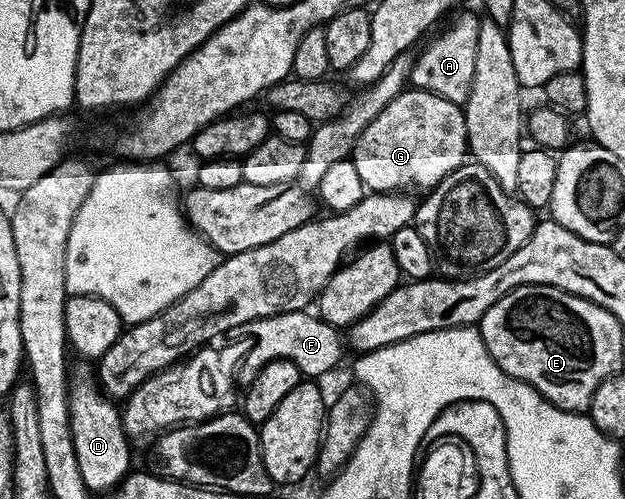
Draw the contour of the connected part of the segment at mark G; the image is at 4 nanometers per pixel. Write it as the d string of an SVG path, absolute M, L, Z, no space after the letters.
M407 88L364 128L354 146L352 161L356 164L356 172L360 172L360 180L370 192L406 192L409 186L419 186L422 192L429 191L444 180L452 171L458 170L468 158L468 147L465 130L463 107L456 102L444 100L444 96L436 96L427 90Z

